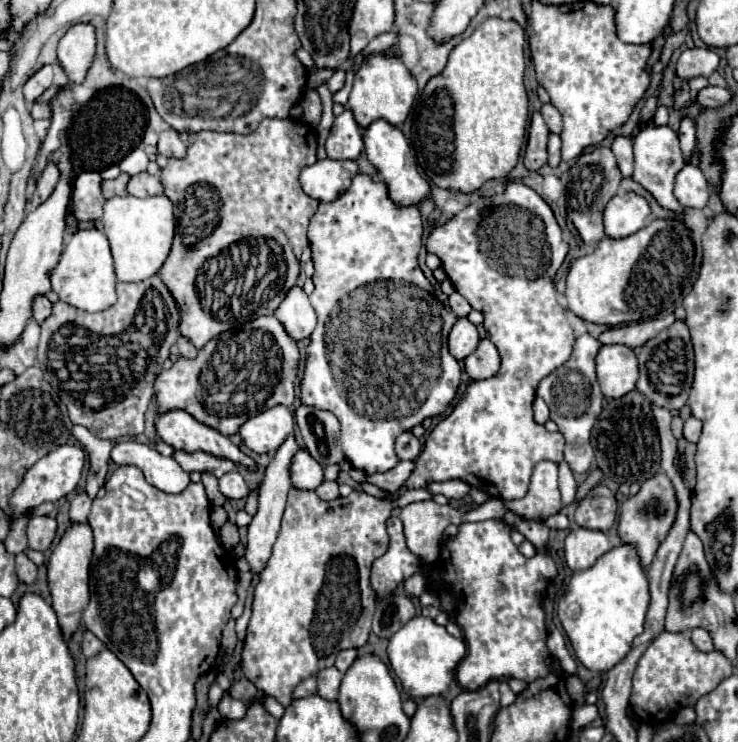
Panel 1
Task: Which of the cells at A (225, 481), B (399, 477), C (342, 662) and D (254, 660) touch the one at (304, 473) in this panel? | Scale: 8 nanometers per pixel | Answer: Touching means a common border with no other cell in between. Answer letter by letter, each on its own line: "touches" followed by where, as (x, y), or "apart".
A: apart
B: apart
C: apart
D: touches (303, 489)

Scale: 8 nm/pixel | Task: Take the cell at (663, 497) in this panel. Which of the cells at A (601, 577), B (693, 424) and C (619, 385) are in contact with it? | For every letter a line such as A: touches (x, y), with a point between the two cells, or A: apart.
A: touches (636, 551)
B: apart
C: apart

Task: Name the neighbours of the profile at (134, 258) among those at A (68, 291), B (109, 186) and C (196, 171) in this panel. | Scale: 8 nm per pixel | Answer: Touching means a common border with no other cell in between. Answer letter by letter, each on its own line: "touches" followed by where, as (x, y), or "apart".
A: touches (110, 253)
B: touches (116, 195)
C: touches (175, 230)

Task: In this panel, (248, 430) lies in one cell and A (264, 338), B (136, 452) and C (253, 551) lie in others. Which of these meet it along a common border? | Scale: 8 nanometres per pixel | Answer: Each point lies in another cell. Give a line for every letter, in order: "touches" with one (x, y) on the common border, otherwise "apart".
A: touches (255, 415)
B: apart
C: touches (283, 441)

